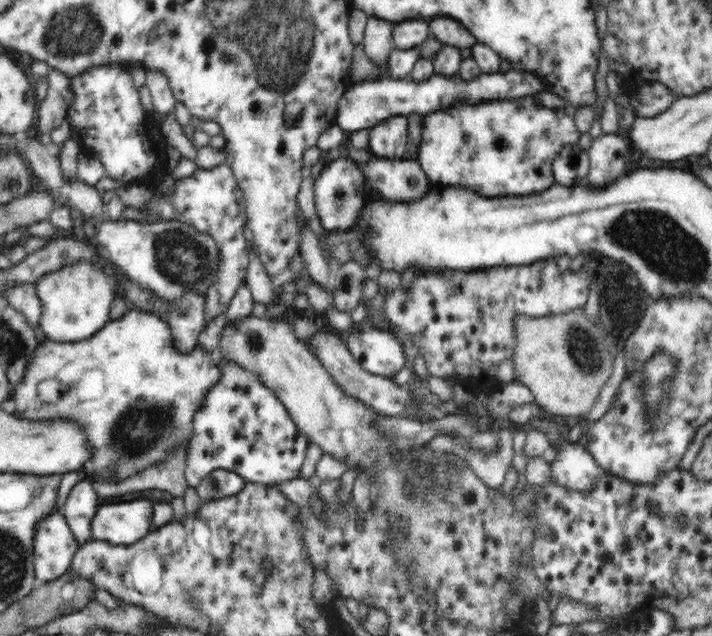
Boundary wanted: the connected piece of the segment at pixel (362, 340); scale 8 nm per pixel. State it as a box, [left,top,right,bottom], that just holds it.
[345,326,406,378]

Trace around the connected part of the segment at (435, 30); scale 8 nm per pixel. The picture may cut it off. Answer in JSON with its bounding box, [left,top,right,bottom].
[429,16,477,48]

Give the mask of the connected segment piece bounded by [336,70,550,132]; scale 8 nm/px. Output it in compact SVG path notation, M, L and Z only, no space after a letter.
M510 70L504 74L480 74L478 78L468 81L463 80L458 74L452 77L436 75L420 83L414 83L408 78L381 77L366 80L357 85L352 84L344 92L343 98L338 102L336 124L344 132L370 130L392 116L408 117L408 114L414 113L424 116L440 110L441 107L456 103L478 104L485 100L516 99L540 94L540 92L550 92L550 90L544 90L542 82L544 78L538 75L516 70Z

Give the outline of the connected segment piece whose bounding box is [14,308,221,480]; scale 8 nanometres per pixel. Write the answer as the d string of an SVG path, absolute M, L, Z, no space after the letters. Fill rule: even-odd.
M146 309L127 311L121 318L110 320L99 332L84 341L61 343L45 339L38 344L32 364L26 370L24 380L14 388L16 415L34 421L64 417L74 419L84 431L90 446L94 448L94 470L116 470L120 480L128 478L154 462L164 460L168 452L190 445L193 433L192 421L205 394L220 378L220 367L208 351L198 346L190 354L175 349L171 326ZM44 380L58 380L64 384L64 392L57 403L44 403L38 396L38 384Z

